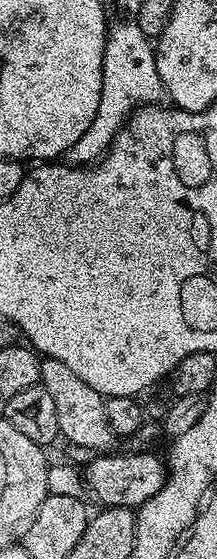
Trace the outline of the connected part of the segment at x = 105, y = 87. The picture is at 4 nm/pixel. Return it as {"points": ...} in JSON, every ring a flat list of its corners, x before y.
{"points":[[121,20,121,25,116,25,107,30,104,38,104,54,102,55,102,99,98,99,98,115,94,115,94,123,86,127,86,135,74,143,74,147,68,150,66,157,72,163,95,163,107,153,116,137,116,130,124,126,125,121,131,115,134,107,151,105,165,100,164,84,158,75,156,66,156,51,153,42,136,25,135,20]]}

